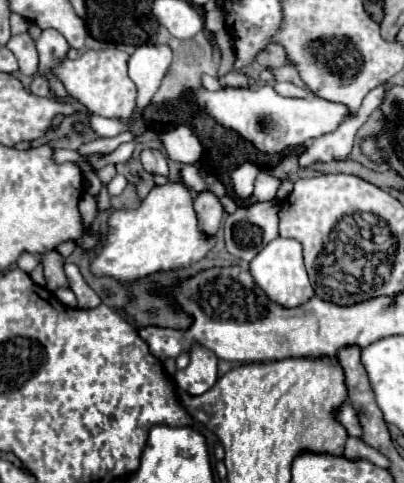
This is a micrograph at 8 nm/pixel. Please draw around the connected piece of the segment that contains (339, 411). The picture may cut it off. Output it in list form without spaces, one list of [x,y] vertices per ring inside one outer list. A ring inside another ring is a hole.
[[[345,401],[341,403],[337,409],[335,409],[335,417],[341,425],[345,425],[347,433],[353,435],[353,437],[361,437],[361,425],[359,425],[359,417],[357,417],[357,411]]]

